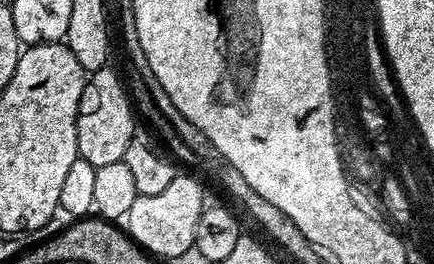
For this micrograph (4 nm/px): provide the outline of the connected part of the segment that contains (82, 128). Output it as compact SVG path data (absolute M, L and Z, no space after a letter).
M112 67L100 68L86 79L85 89L79 98L79 110L77 111L77 154L78 157L91 166L111 166L111 162L124 160L127 154L127 146L133 141L135 129L133 129L133 108L129 105L129 96L121 85L121 80L112 72Z

